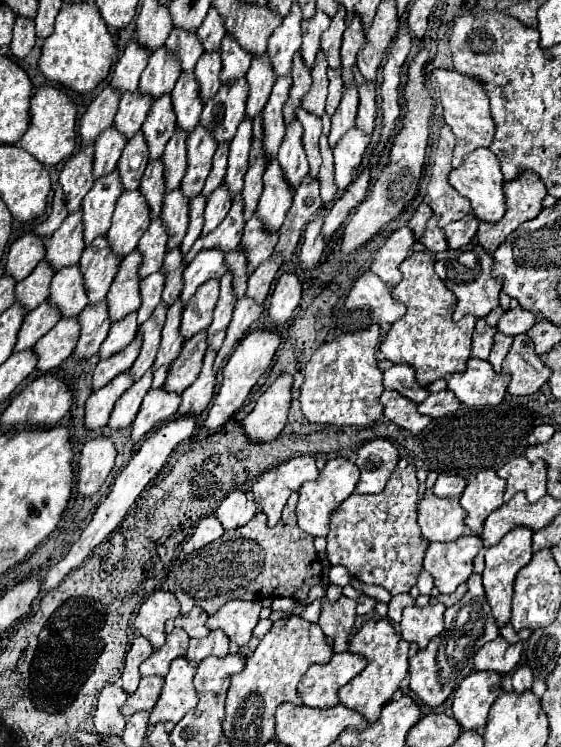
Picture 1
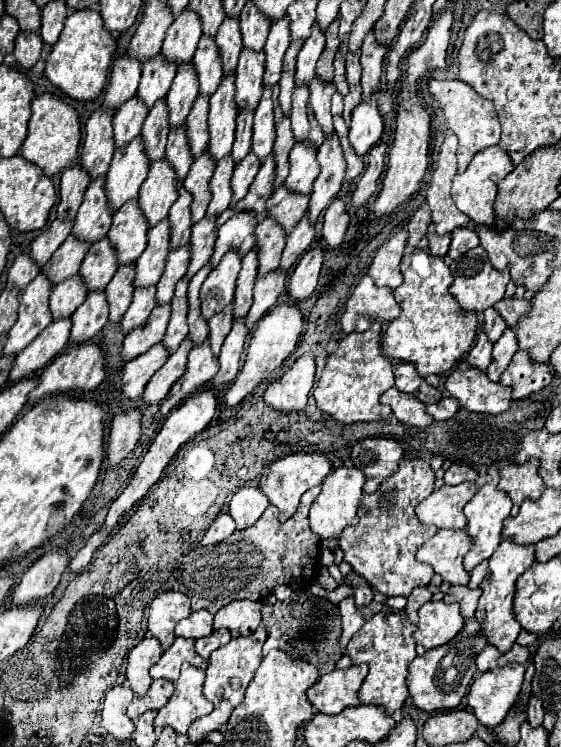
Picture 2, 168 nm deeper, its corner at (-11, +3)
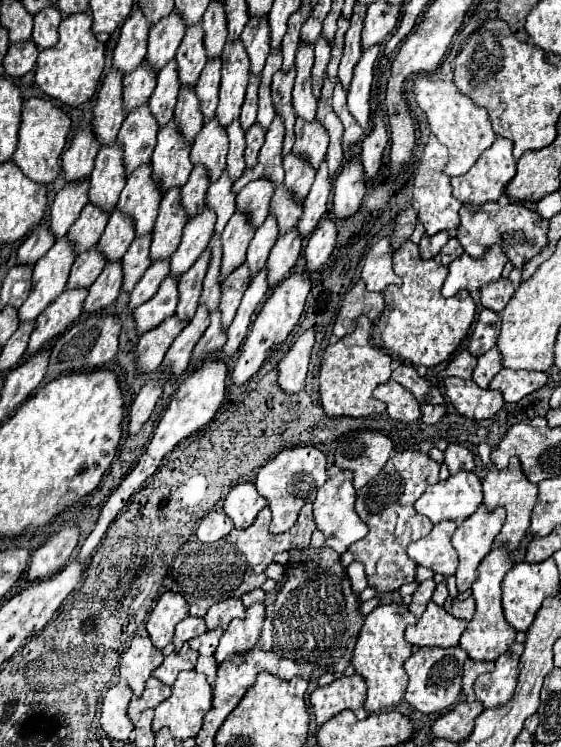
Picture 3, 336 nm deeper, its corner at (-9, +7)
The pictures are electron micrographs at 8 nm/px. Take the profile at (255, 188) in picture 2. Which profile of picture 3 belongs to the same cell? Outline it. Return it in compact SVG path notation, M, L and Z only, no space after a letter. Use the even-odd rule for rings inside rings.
M278 115L274 117L270 129L266 131L266 141L258 155L258 165L250 171L244 171L242 177L234 183L234 193L240 193L250 181L256 179L268 179L274 183L274 187L280 187L284 181L284 169L282 169L282 121L278 121Z

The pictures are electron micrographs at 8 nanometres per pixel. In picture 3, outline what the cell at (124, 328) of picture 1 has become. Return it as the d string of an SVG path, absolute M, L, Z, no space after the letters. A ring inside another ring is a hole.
M158 261L158 265L150 265L146 269L146 273L142 275L142 279L138 281L138 285L134 287L132 295L130 295L130 309L140 307L142 303L146 303L148 299L152 299L160 287L160 283L164 281L164 277L170 273L168 269L168 261Z

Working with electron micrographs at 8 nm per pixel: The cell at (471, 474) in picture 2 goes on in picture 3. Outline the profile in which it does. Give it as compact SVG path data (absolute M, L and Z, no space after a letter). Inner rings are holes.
M448 445L444 455L446 455L444 463L448 465L450 475L474 469L474 455L466 447L462 447L462 445Z

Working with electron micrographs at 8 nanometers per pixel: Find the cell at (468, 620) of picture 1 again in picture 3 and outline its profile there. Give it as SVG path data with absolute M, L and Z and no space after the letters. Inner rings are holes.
M460 645L456 647L420 647L410 659L404 663L404 669L410 677L404 699L422 713L438 713L454 705L462 693L462 677L464 677L464 661L468 653Z

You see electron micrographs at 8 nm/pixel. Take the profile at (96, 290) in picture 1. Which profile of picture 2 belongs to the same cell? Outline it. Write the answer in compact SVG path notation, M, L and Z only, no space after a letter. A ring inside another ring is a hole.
M136 199L128 201L124 209L114 213L114 221L110 227L110 241L116 247L120 265L128 265L144 253L148 243L148 221L144 221L144 213L140 213Z

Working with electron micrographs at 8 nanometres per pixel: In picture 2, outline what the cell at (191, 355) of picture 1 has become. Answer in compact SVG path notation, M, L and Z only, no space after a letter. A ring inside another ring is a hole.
M232 303L226 305L220 313L216 313L216 315L208 321L208 325L210 325L210 335L208 335L208 339L210 339L212 351L214 351L214 355L218 355L218 353L220 353L220 347L222 347L222 341L226 339L226 335L228 335L230 329L232 329Z

